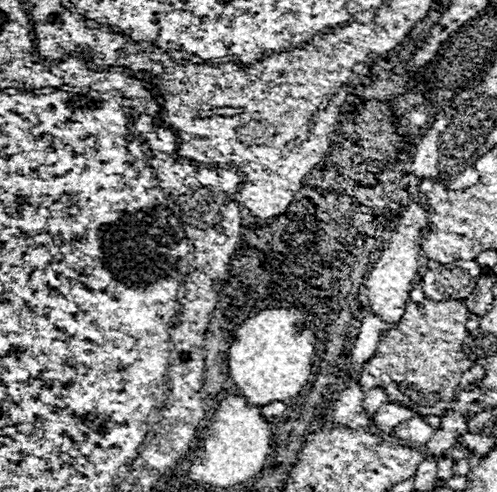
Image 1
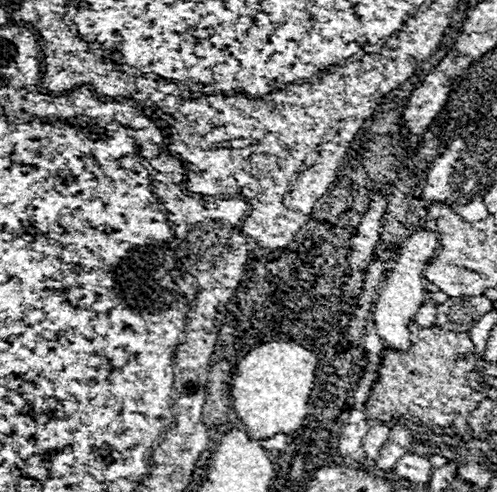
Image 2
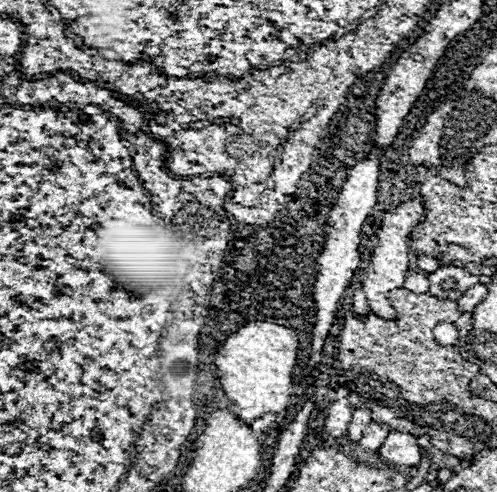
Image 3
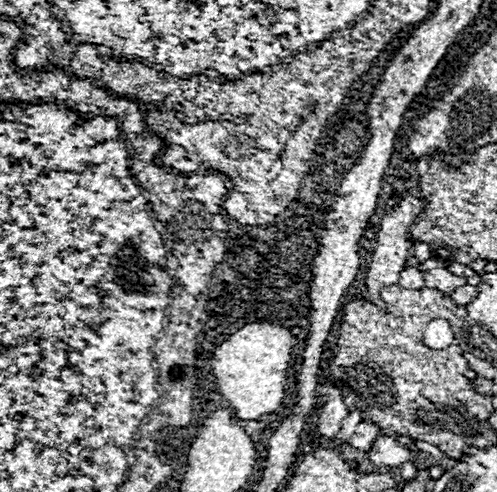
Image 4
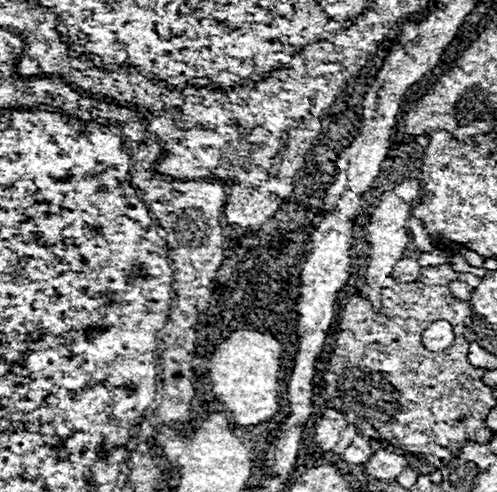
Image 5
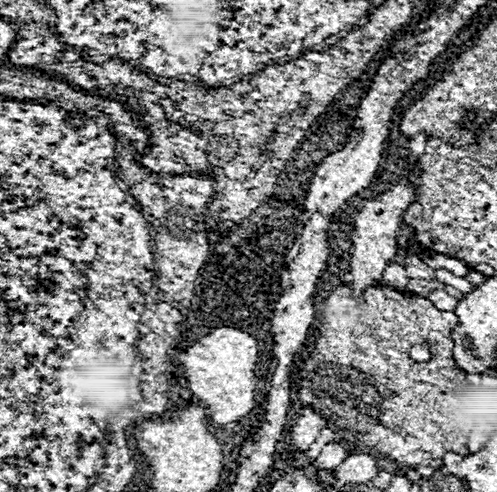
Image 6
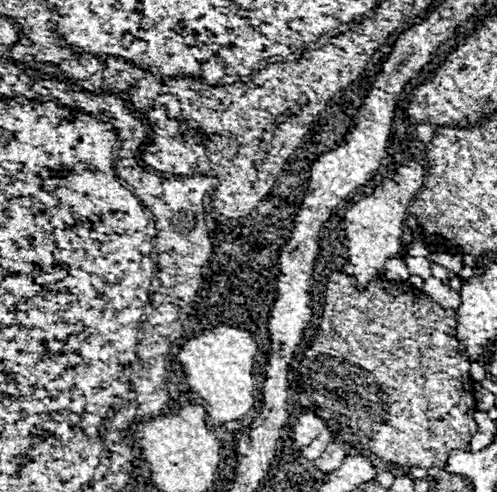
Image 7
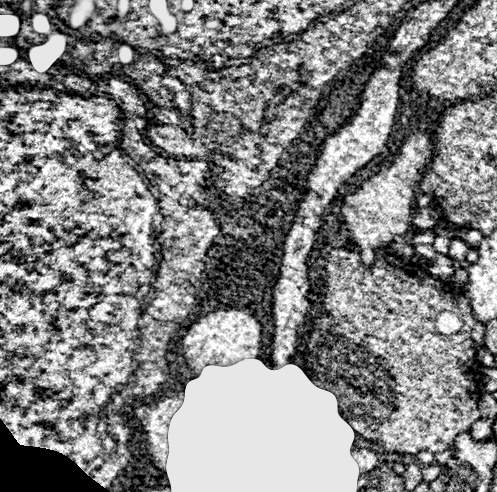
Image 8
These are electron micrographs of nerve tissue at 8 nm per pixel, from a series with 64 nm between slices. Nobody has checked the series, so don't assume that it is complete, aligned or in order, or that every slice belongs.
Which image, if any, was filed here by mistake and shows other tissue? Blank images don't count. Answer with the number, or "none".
none

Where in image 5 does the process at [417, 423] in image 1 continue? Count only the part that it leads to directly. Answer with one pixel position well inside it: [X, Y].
[385, 464]

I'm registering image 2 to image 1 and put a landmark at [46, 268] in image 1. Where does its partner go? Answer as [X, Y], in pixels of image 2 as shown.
[54, 299]

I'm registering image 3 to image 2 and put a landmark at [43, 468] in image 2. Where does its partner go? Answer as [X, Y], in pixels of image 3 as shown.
[35, 454]

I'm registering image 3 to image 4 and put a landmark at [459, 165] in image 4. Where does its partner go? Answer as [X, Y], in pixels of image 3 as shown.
[459, 162]

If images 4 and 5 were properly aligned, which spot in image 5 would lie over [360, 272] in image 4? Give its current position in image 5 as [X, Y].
[359, 277]

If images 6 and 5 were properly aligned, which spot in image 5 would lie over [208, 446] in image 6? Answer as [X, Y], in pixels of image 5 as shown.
[228, 450]

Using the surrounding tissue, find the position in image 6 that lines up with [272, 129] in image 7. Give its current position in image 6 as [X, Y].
[268, 131]

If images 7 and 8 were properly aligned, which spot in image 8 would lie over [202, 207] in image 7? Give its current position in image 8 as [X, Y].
[208, 187]

